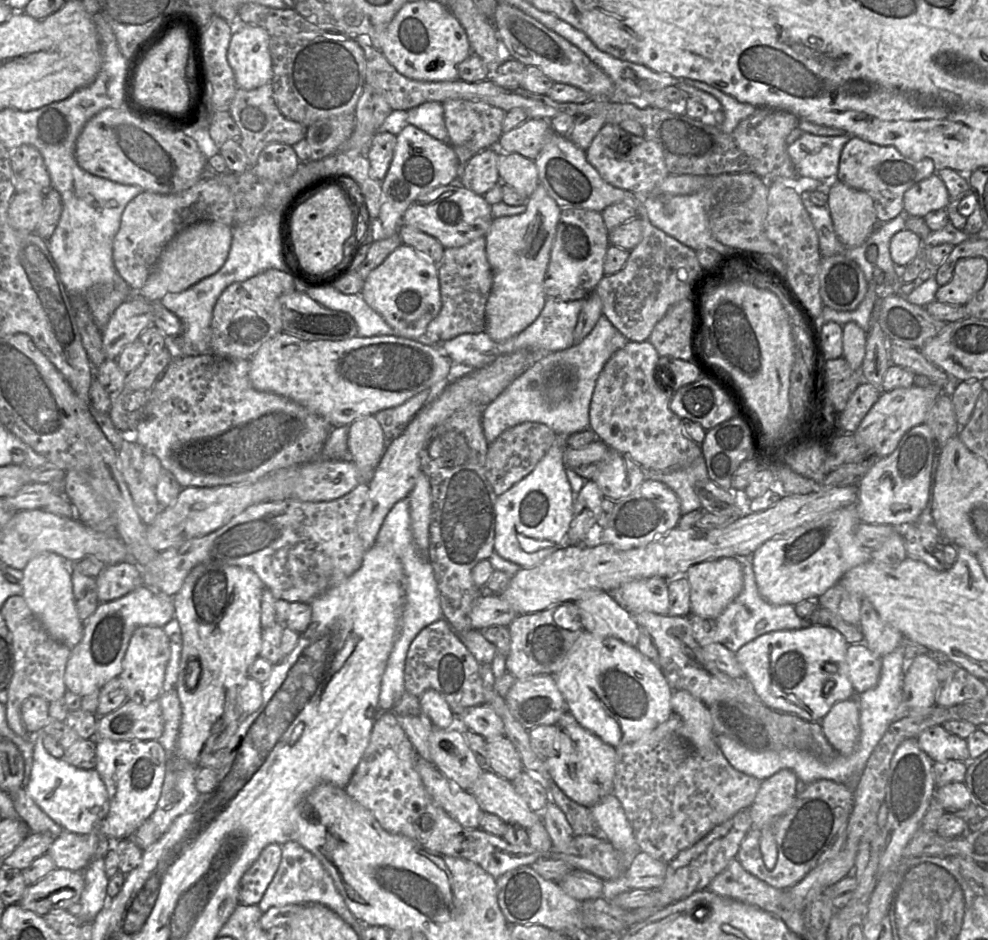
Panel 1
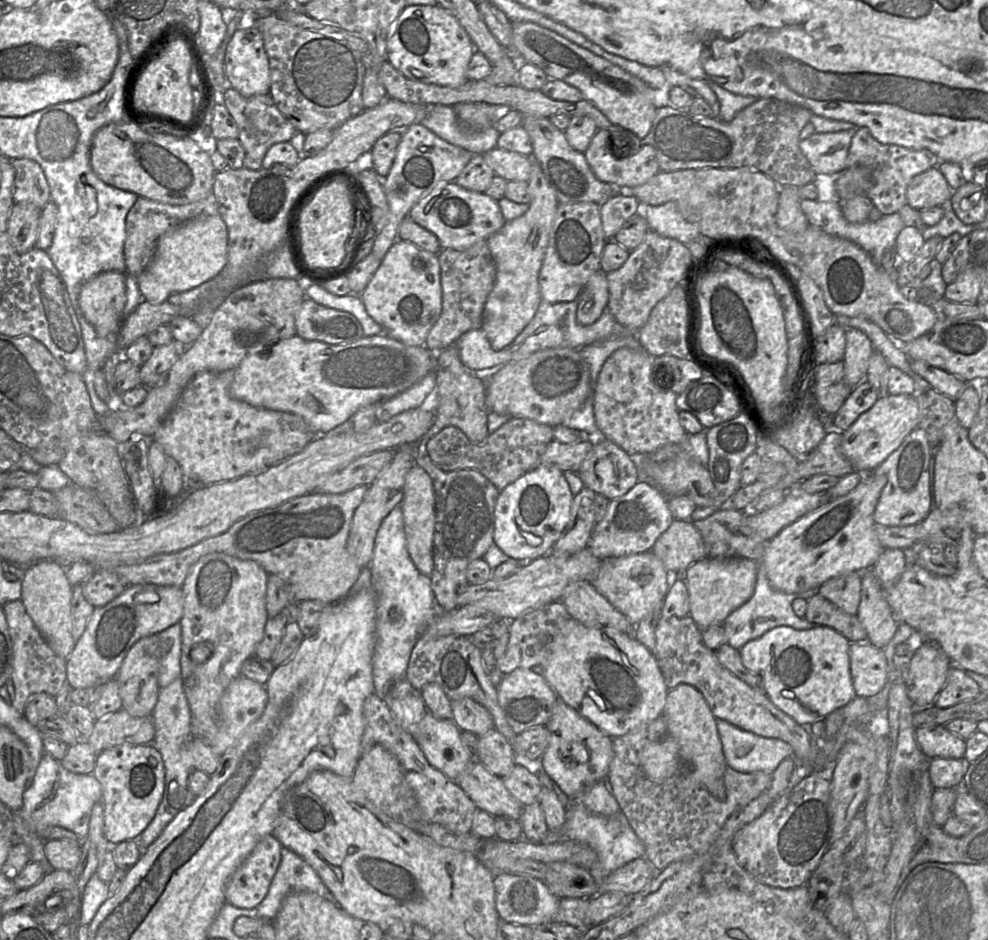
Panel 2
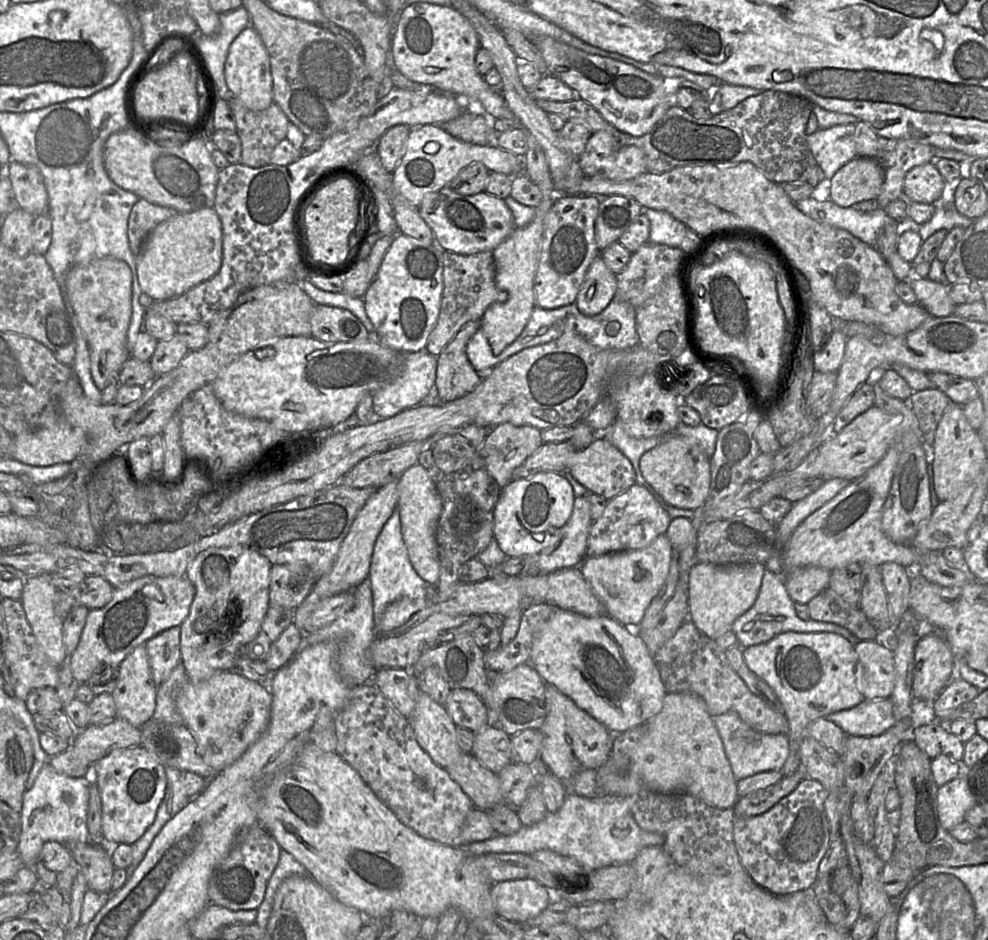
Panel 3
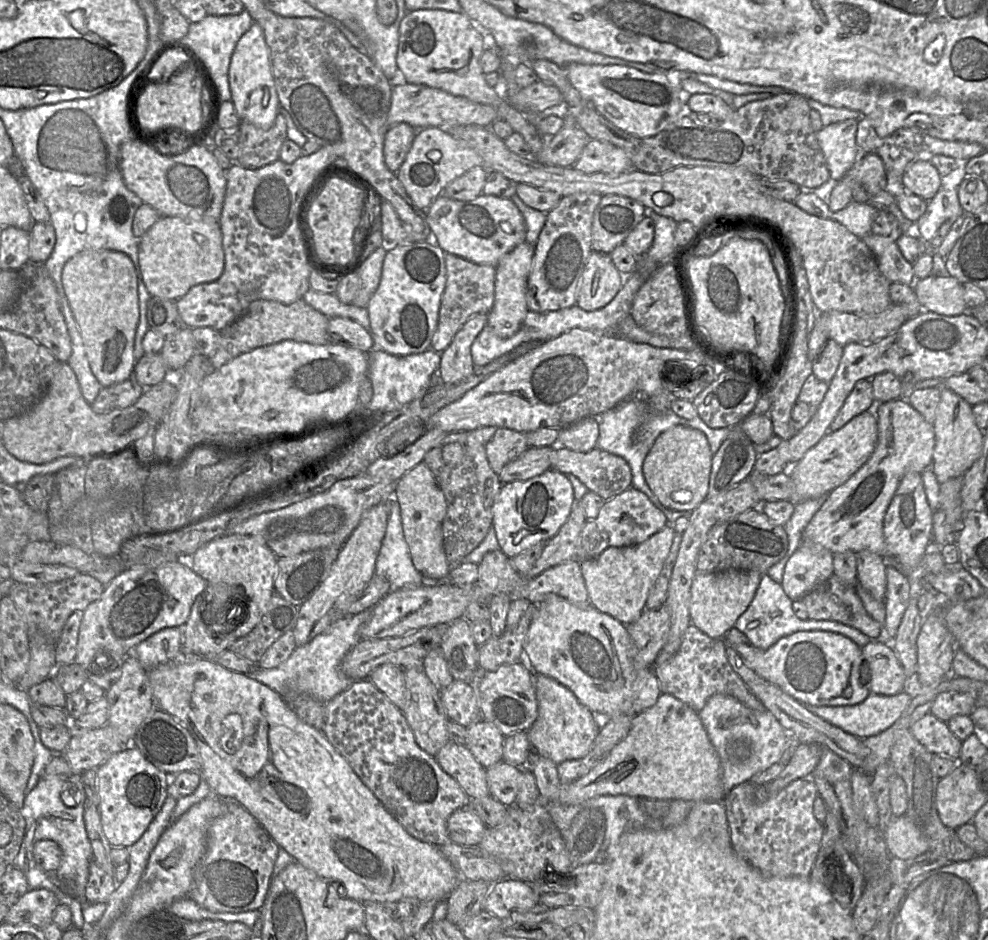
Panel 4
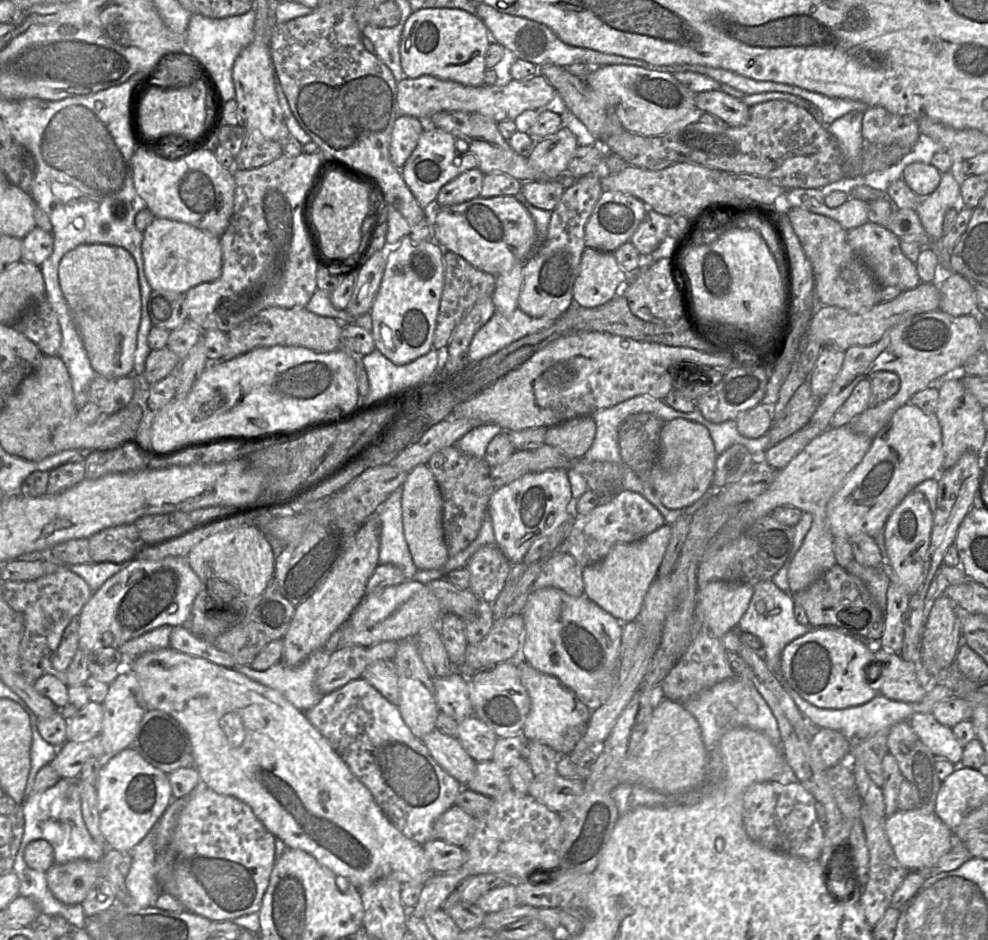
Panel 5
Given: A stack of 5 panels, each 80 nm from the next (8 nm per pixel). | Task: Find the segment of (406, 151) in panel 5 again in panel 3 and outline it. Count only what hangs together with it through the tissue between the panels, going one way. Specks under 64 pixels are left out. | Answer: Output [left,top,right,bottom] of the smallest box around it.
[376,124,411,173]

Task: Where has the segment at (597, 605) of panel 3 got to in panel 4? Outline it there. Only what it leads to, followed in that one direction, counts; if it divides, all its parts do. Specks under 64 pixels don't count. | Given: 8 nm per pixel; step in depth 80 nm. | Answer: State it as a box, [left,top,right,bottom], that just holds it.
[478,550,589,605]

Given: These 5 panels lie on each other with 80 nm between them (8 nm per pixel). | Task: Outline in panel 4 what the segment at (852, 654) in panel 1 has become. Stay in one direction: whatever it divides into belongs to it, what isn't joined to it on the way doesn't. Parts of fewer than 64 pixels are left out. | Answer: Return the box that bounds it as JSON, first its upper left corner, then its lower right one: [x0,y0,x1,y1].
[860,641,906,696]

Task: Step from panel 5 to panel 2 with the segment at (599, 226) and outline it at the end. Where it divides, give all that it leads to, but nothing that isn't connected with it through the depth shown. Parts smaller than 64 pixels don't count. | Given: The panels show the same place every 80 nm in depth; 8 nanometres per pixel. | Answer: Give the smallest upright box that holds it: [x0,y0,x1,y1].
[600,192,644,241]

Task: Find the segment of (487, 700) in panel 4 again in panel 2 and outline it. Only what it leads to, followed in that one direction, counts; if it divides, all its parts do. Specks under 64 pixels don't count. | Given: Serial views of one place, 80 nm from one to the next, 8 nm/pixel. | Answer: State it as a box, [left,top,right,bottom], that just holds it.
[495,668,558,734]

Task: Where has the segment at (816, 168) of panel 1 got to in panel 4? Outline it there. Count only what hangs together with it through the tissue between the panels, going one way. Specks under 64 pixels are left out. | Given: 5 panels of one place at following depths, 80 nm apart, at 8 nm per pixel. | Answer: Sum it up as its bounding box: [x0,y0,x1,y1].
[816,119,860,180]

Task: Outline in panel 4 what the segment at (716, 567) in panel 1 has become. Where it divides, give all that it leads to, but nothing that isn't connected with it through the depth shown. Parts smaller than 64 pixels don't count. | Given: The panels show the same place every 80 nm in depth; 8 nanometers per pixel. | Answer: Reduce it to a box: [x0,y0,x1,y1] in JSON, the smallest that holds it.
[689,569,762,639]

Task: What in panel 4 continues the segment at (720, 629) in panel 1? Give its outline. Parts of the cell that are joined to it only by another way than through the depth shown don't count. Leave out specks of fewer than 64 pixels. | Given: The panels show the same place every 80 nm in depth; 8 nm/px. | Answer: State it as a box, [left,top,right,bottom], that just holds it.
[734,574,871,650]

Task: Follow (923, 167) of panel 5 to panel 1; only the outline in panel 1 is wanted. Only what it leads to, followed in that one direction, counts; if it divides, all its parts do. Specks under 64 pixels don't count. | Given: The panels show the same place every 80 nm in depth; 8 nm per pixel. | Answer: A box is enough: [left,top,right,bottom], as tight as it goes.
[903,172,950,218]

